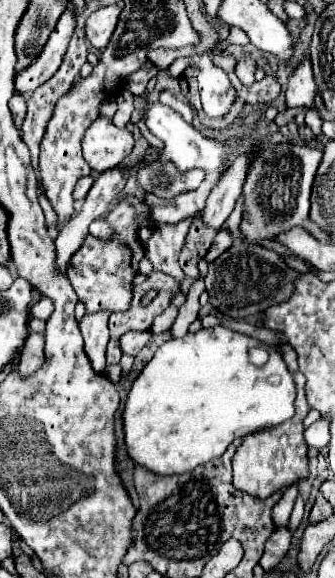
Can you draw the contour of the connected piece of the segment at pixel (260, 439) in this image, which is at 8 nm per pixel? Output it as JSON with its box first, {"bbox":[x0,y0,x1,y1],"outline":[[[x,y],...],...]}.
{"bbox":[233,344,309,500],"outline":[[[281,344],[279,352],[283,360],[287,362],[293,380],[297,384],[297,398],[295,398],[295,416],[275,428],[255,432],[251,436],[243,438],[243,444],[237,448],[233,456],[233,486],[253,498],[267,500],[275,492],[283,492],[285,488],[299,484],[309,478],[309,458],[307,458],[307,442],[305,442],[305,428],[303,428],[303,418],[309,412],[307,396],[305,396],[305,376],[297,368],[297,356],[291,352],[291,346]]]}

